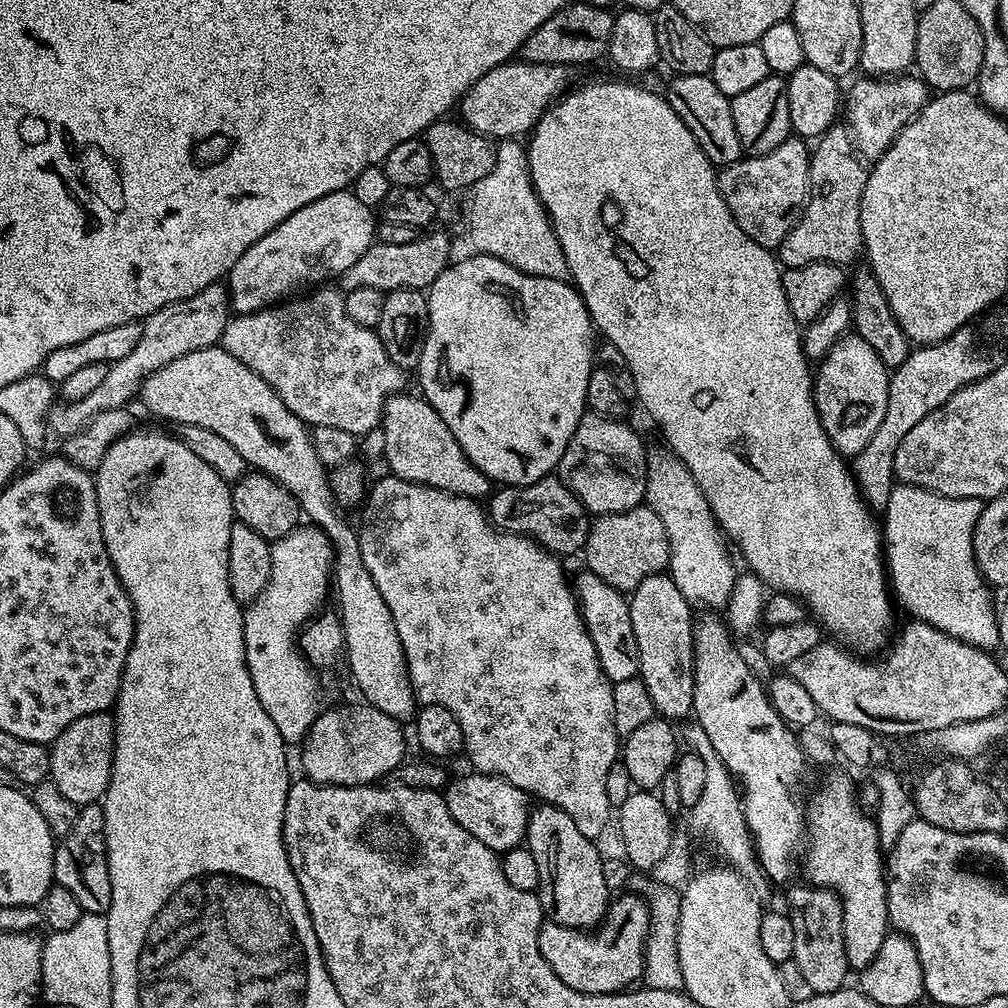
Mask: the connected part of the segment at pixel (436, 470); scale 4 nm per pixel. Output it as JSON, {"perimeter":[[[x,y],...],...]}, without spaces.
{"perimeter":[[[397,394],[384,403],[382,433],[384,432],[384,460],[388,463],[387,471],[406,482],[430,486],[455,496],[487,497],[493,491],[493,481],[489,480],[486,474],[482,474],[482,470],[478,470],[478,466],[474,466],[470,458],[466,458],[462,446],[458,446],[454,434],[450,434],[450,426],[446,426],[442,418],[438,418],[431,404],[419,395],[416,395],[417,397],[408,395]]]}

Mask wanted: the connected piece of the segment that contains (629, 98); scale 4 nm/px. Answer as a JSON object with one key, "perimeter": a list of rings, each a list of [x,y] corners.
{"perimeter":[[[592,80],[581,88],[575,88],[561,96],[544,113],[527,137],[526,147],[530,178],[548,212],[554,234],[561,243],[571,283],[579,299],[584,301],[586,315],[607,343],[618,346],[634,378],[635,399],[640,400],[649,418],[660,427],[665,440],[663,443],[682,461],[686,470],[694,474],[694,482],[698,482],[706,502],[710,502],[710,510],[721,532],[733,545],[736,543],[740,547],[748,563],[747,571],[763,580],[769,589],[788,593],[803,601],[811,615],[822,625],[823,631],[833,632],[837,641],[845,642],[857,651],[864,650],[866,654],[877,653],[874,651],[882,644],[884,628],[892,624],[892,604],[894,608],[890,580],[886,575],[882,528],[872,508],[860,494],[849,461],[832,445],[816,413],[814,376],[810,368],[808,372],[810,361],[804,354],[802,332],[794,314],[790,314],[786,290],[782,290],[782,268],[777,257],[754,242],[754,238],[747,236],[742,226],[738,226],[734,214],[730,214],[730,206],[726,206],[720,193],[716,181],[717,169],[706,158],[702,146],[698,146],[694,134],[686,130],[686,122],[674,114],[661,93],[659,96],[648,88],[627,84],[624,80]]]}

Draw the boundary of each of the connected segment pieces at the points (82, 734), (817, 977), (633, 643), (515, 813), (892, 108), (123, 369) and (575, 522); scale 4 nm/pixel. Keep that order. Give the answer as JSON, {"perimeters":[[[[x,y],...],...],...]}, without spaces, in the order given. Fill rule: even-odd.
{"perimeters":[[[[108,712],[86,714],[86,718],[70,722],[70,726],[66,726],[66,730],[62,730],[50,745],[48,774],[54,786],[58,786],[58,790],[78,806],[103,801],[110,782],[115,741],[116,721]]],[[[801,882],[797,888],[789,887],[787,913],[794,922],[794,954],[798,970],[806,982],[812,987],[813,993],[836,992],[850,975],[848,967],[848,945],[844,942],[844,901],[829,888],[817,888]]],[[[587,570],[575,577],[574,591],[580,603],[580,612],[584,615],[584,625],[594,642],[594,650],[598,654],[598,662],[613,684],[637,679],[640,671],[638,662],[638,642],[634,638],[634,626],[630,626],[630,610],[625,593],[614,586],[602,582],[598,574]]],[[[473,771],[471,775],[460,776],[457,780],[455,777],[443,793],[450,814],[454,814],[454,822],[458,822],[462,830],[470,830],[482,846],[490,846],[490,850],[497,854],[521,847],[528,834],[529,793],[502,778],[487,776],[485,772]]],[[[901,74],[891,78],[860,78],[846,92],[847,127],[852,134],[852,143],[865,161],[875,162],[893,144],[896,135],[916,116],[930,99],[930,89],[916,74]]],[[[220,282],[206,286],[206,290],[198,290],[198,294],[190,298],[158,310],[143,321],[142,338],[138,338],[138,346],[134,346],[134,350],[126,354],[126,358],[109,367],[102,386],[97,386],[91,394],[86,394],[86,398],[57,403],[48,412],[49,429],[55,435],[57,432],[60,438],[67,438],[81,432],[98,414],[125,407],[129,403],[127,400],[139,393],[144,377],[174,362],[174,358],[182,358],[182,354],[219,345],[229,319],[229,290]]],[[[555,475],[545,476],[533,484],[497,487],[487,497],[486,511],[488,519],[496,528],[519,536],[528,536],[542,545],[547,552],[561,558],[567,558],[571,552],[579,553],[588,537],[590,527],[588,509],[566,487],[564,481]]]]}

